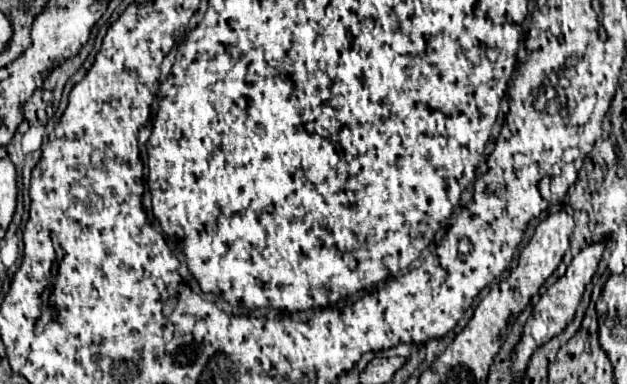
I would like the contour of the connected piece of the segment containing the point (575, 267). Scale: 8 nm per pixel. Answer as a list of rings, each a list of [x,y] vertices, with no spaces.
[[[596,242],[582,248],[574,256],[566,273],[548,288],[548,292],[542,296],[542,302],[536,304],[536,314],[548,314],[548,322],[556,322],[556,334],[564,330],[568,318],[572,322],[582,300],[584,288],[598,268],[602,252],[604,242]]]

